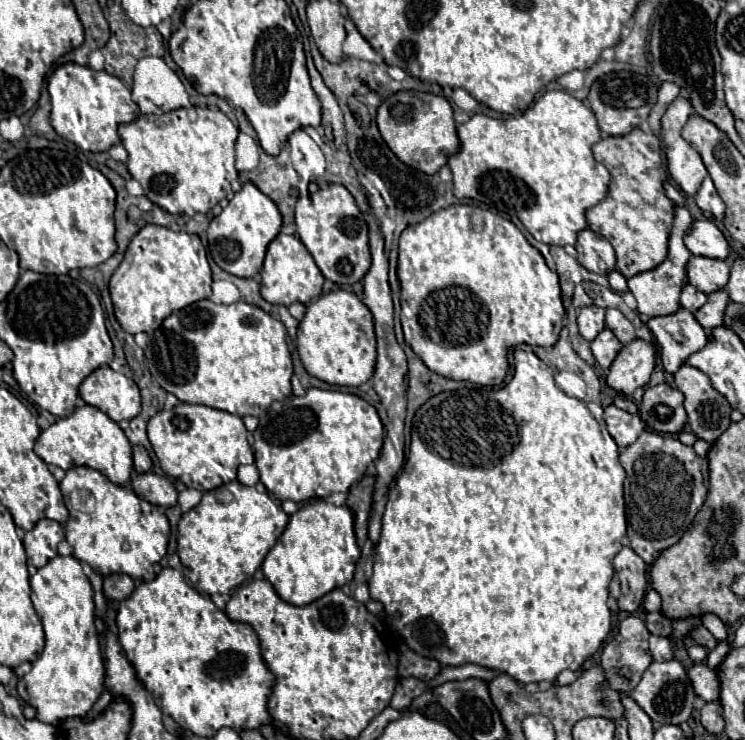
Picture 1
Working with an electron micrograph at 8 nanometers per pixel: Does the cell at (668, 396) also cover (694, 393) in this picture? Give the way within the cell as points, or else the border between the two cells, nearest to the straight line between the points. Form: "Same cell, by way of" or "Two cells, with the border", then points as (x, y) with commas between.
Two cells, with the border (674, 385), (684, 395), (684, 408), (688, 417), (687, 427)

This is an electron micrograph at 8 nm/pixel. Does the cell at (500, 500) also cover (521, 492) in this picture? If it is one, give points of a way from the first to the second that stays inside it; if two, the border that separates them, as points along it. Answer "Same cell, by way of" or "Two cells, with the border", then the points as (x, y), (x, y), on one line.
Same cell, by way of (509, 494)

